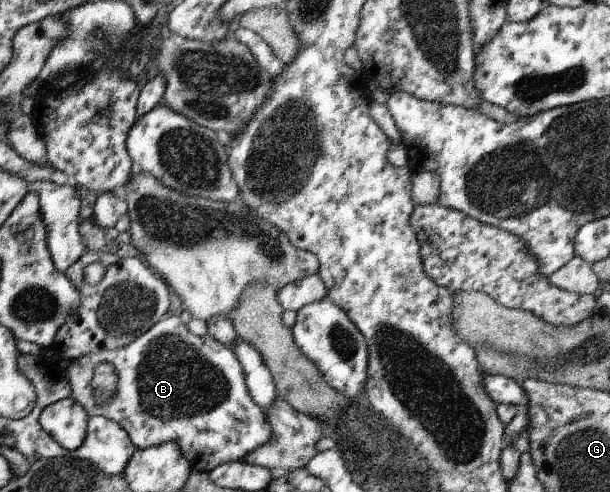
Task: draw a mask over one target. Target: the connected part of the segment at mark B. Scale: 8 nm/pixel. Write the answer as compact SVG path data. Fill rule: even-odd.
M179 316L163 318L126 346L70 359L62 372L72 388L70 397L81 403L89 417L104 415L117 422L129 434L136 450L170 439L179 440L184 458L197 471L209 473L218 465L242 461L248 453L272 438L273 429L268 413L253 401L245 381L245 371L234 350L209 334L195 335ZM100 363L112 364L118 375L117 392L109 403L98 403L89 386L94 369Z

